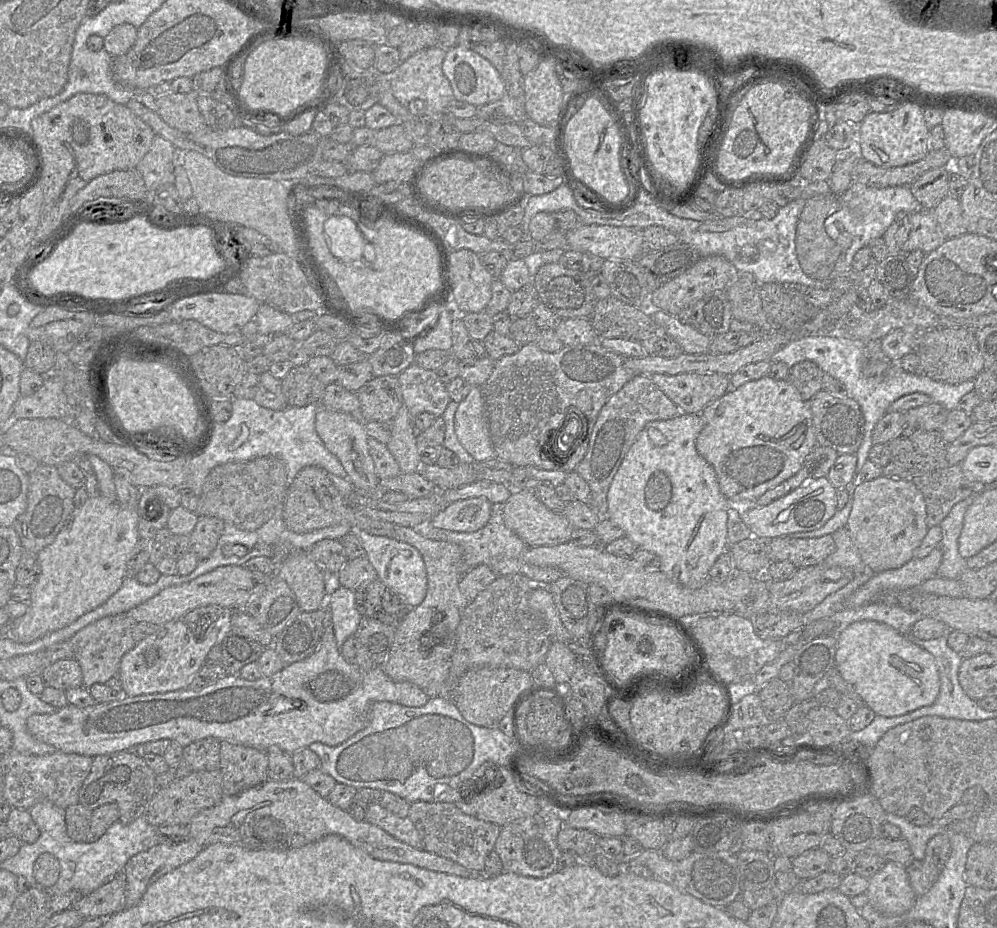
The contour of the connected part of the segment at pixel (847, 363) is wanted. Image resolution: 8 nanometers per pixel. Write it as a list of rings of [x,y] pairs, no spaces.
[[[804,336],[793,339],[777,350],[770,362],[784,362],[789,367],[802,361],[814,362],[824,373],[829,374],[843,384],[847,396],[854,399],[864,415],[864,437],[856,451],[856,474],[868,460],[868,454],[873,446],[872,433],[877,422],[888,411],[890,405],[900,397],[921,392],[928,395],[933,402],[941,404],[948,411],[958,407],[960,399],[968,392],[974,390],[974,380],[967,380],[957,384],[950,384],[929,378],[924,374],[904,371],[898,363],[894,363],[884,376],[866,376],[863,372],[865,365],[866,342],[850,337],[836,336]]]

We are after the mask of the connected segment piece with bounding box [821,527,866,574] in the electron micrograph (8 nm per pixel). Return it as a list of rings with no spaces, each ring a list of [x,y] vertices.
[[[846,527],[840,528],[832,534],[836,548],[821,565],[824,567],[841,567],[860,573],[866,567],[860,557],[858,550],[853,544],[849,531]]]

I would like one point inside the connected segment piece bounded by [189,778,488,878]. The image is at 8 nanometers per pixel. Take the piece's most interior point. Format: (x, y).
(291, 814)

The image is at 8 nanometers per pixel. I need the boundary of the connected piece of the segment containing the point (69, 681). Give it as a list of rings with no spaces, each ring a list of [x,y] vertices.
[[[63,659],[45,667],[41,672],[45,687],[62,691],[82,686],[82,670],[74,659]]]

